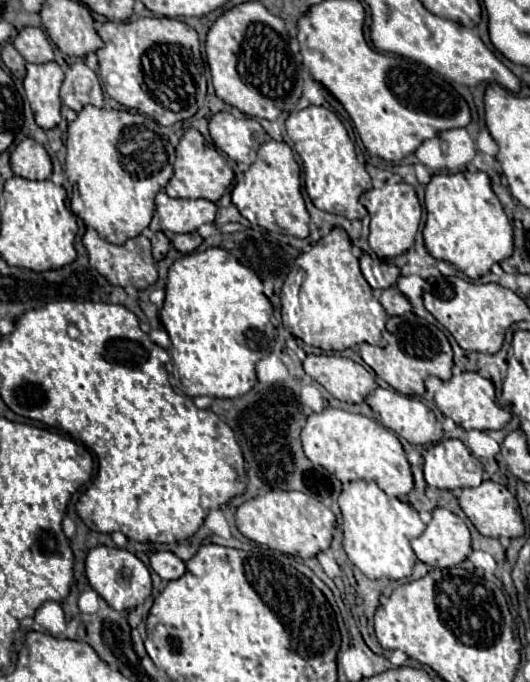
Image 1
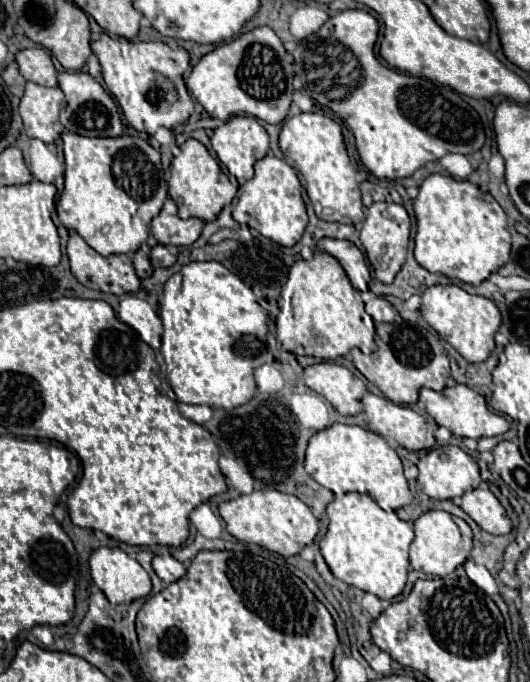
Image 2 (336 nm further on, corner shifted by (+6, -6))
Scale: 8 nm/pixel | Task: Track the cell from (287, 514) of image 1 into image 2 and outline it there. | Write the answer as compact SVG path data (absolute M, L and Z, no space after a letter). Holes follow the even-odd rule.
M253 480L253 492L241 494L239 498L227 500L219 504L219 514L227 524L227 532L241 542L251 542L281 556L295 556L301 552L303 546L311 544L317 536L319 524L313 516L311 508L303 504L297 496L279 492L279 490L257 490Z

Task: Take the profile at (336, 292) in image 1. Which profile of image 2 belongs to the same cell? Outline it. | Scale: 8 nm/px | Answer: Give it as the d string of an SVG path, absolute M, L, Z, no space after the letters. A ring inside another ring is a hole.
M315 252L311 260L297 260L291 266L279 298L277 340L283 350L295 356L315 356L323 360L335 360L351 348L359 348L363 354L371 354L377 348L375 326L363 310L361 294L351 286L345 270L333 256Z

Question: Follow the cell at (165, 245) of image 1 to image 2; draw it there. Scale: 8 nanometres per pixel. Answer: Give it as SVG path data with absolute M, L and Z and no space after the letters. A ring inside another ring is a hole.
M137 250L133 256L133 268L139 278L149 278L153 274L153 266L149 262L149 256L143 250Z

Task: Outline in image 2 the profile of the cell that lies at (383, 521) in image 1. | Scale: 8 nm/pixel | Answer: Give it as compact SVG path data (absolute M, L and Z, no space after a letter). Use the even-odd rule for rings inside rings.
M343 494L327 506L329 528L321 538L321 554L335 578L349 586L371 592L377 598L393 600L405 588L409 571L409 544L413 542L413 524L385 512L367 494Z

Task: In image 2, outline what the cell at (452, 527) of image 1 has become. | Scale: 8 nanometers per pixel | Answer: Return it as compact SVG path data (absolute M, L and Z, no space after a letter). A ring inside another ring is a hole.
M429 510L415 520L415 540L409 548L409 562L413 570L429 576L447 576L461 566L473 548L473 532L470 526L443 510Z

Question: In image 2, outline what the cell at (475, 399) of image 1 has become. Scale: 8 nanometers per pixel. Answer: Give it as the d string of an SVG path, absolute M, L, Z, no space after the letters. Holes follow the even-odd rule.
M455 384L451 388L445 388L441 392L436 392L428 388L422 388L419 392L419 400L426 401L427 414L443 428L447 428L453 436L457 438L485 438L485 436L501 436L509 430L507 418L501 414L495 414L487 408L487 402L481 394L471 390L465 384Z

